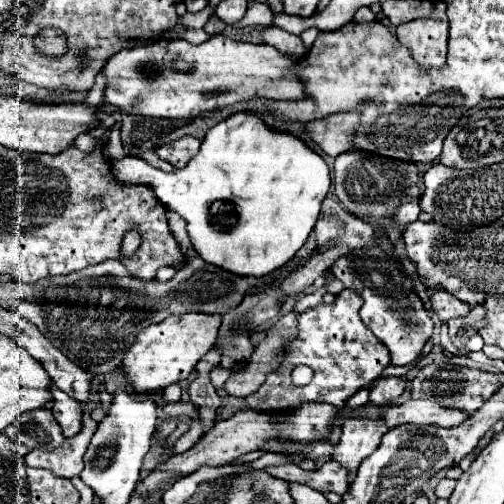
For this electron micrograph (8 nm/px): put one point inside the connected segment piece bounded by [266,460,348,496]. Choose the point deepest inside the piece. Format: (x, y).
(330, 478)

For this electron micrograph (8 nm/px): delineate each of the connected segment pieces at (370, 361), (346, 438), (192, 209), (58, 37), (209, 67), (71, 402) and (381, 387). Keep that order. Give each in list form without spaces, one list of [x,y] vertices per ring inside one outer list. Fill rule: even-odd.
[[[342,290],[332,304],[320,304],[302,312],[298,340],[288,348],[288,358],[266,378],[256,394],[246,398],[246,406],[254,410],[284,410],[296,408],[302,402],[328,402],[334,406],[344,406],[356,390],[378,378],[390,364],[390,352],[364,326],[358,310],[358,294],[352,290]],[[298,364],[308,364],[314,370],[314,380],[302,388],[294,386],[290,380],[292,368]]]
[[[348,420],[342,426],[340,442],[334,444],[332,458],[340,462],[348,472],[356,472],[360,462],[368,458],[380,444],[382,434],[388,430],[382,422],[370,422],[370,420]]]
[[[236,112],[212,126],[202,140],[200,152],[172,174],[152,168],[142,158],[124,156],[114,162],[114,176],[128,184],[150,184],[156,198],[188,222],[188,234],[198,256],[240,276],[264,276],[294,258],[310,236],[332,182],[330,170],[320,154],[310,150],[294,134],[270,128],[258,112]]]
[[[44,30],[36,36],[36,48],[42,54],[62,54],[62,50],[66,50],[64,44],[64,36],[58,30]]]
[[[212,36],[210,40],[206,40],[202,44],[160,38],[158,42],[148,44],[148,46],[134,46],[128,50],[120,50],[112,58],[108,58],[108,62],[102,66],[100,72],[106,78],[104,102],[118,108],[120,112],[130,114],[130,116],[140,114],[140,116],[154,116],[154,118],[188,120],[202,112],[228,106],[238,100],[248,100],[252,96],[266,96],[266,98],[274,98],[274,100],[304,100],[304,96],[306,96],[304,84],[300,82],[300,78],[296,78],[296,70],[294,70],[296,64],[298,64],[298,60],[294,60],[288,54],[282,54],[280,50],[276,50],[274,46],[268,46],[268,44],[236,42],[226,36]],[[176,58],[184,58],[184,62],[188,62],[192,68],[186,72],[172,70],[172,62],[176,62]],[[146,62],[158,64],[160,72],[154,76],[144,74],[144,70],[140,70],[140,68],[144,68]]]
[[[58,388],[54,392],[52,414],[58,420],[58,424],[62,426],[62,432],[66,438],[80,432],[80,428],[82,428],[82,404]]]
[[[384,378],[372,388],[370,402],[376,402],[380,406],[392,404],[392,400],[396,400],[404,392],[404,386],[404,378]]]

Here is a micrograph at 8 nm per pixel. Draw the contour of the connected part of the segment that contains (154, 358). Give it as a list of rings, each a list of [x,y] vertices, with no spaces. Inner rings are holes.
[[[188,312],[184,316],[170,316],[160,324],[152,324],[140,332],[136,344],[124,354],[122,366],[128,384],[144,392],[160,392],[168,384],[182,382],[196,368],[198,360],[214,346],[222,316],[218,314],[196,314]]]

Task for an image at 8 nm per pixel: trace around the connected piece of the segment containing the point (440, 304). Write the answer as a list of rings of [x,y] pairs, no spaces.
[[[438,286],[434,290],[434,294],[430,296],[432,300],[432,310],[436,312],[436,316],[442,322],[448,322],[456,316],[466,316],[470,312],[470,308],[466,306],[466,302],[460,302],[454,294],[450,294],[448,290],[444,290],[442,286]]]

